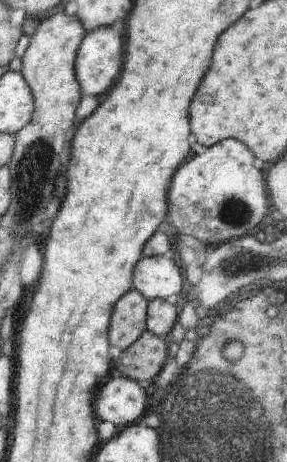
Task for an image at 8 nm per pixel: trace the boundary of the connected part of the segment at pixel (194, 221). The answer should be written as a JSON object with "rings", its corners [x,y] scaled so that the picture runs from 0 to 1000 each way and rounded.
{"rings":[[[777,301],[721,318],[711,331],[676,331],[662,348],[627,357],[585,413],[596,500],[718,530],[746,522],[770,528],[857,506],[885,509],[944,452],[927,390],[885,359],[885,344],[889,335],[840,305]]]}

